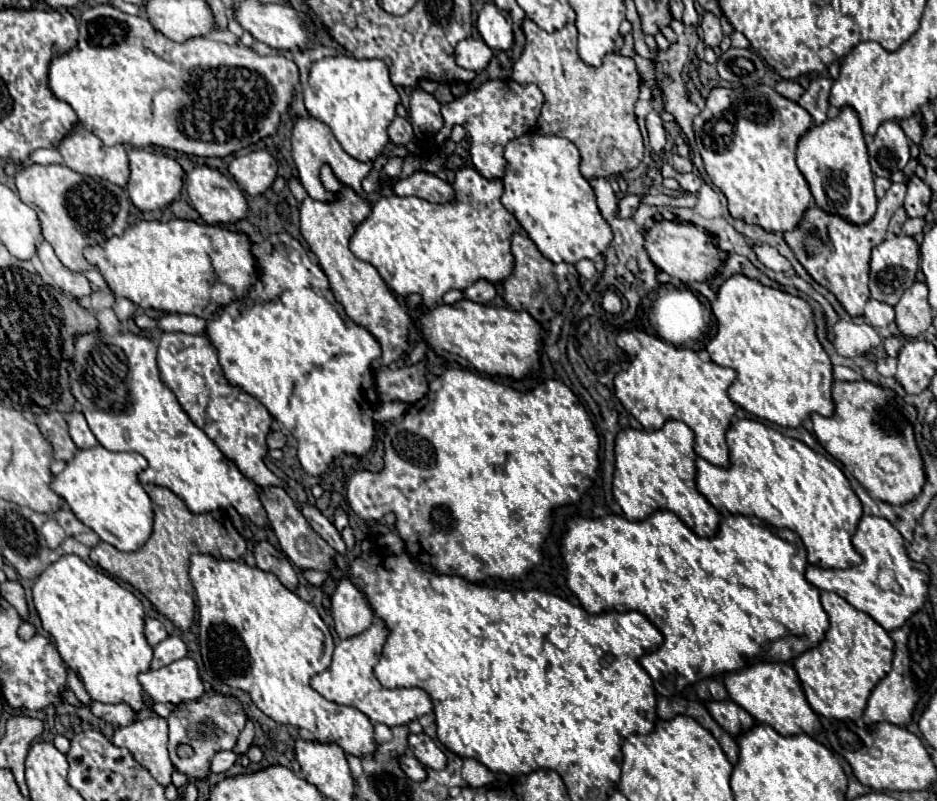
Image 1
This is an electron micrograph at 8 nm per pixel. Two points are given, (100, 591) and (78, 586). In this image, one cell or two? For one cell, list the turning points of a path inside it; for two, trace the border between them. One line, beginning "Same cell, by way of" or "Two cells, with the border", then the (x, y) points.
Same cell, by way of (89, 593)

